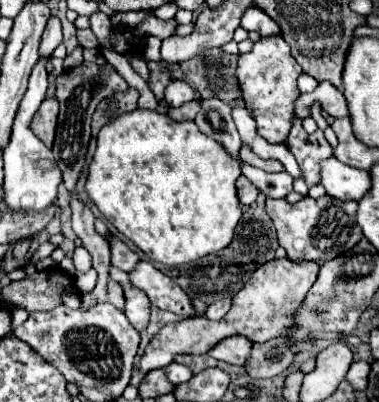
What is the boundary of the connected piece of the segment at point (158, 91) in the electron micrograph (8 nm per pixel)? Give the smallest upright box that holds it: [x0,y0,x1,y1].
[147,62,171,100]

